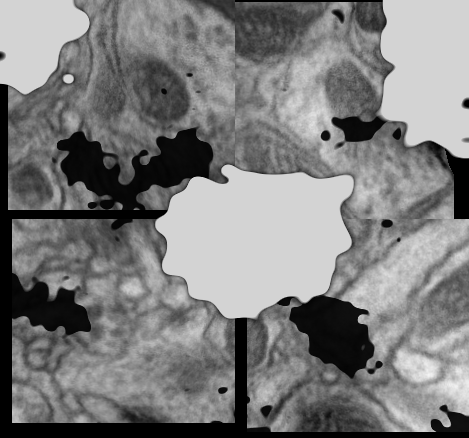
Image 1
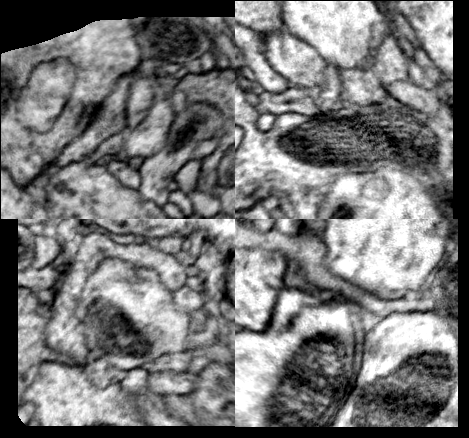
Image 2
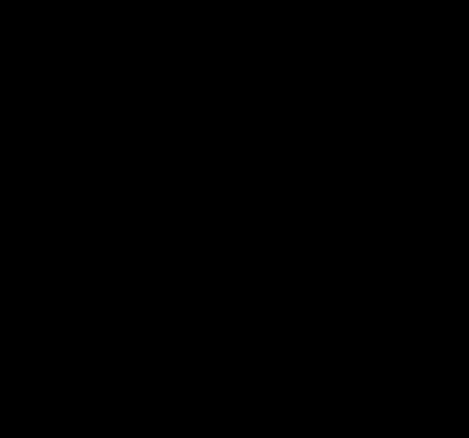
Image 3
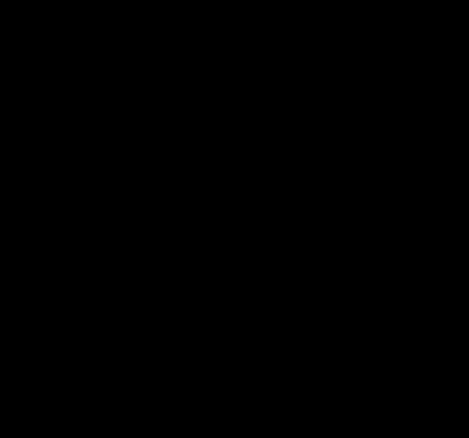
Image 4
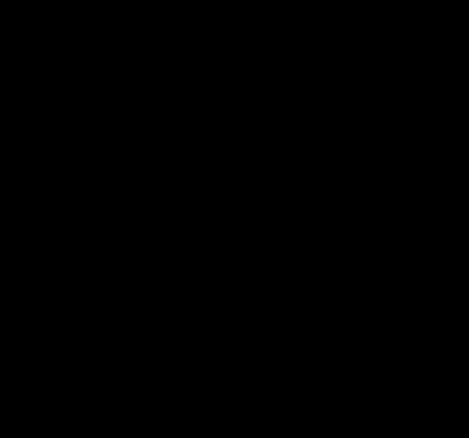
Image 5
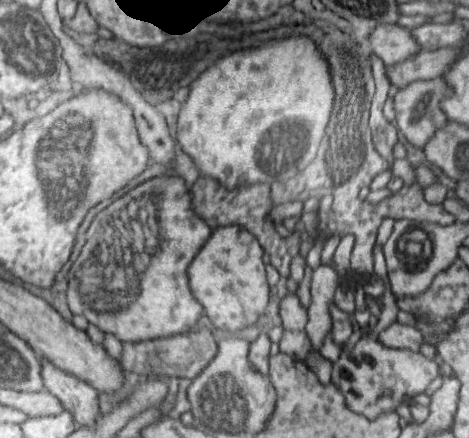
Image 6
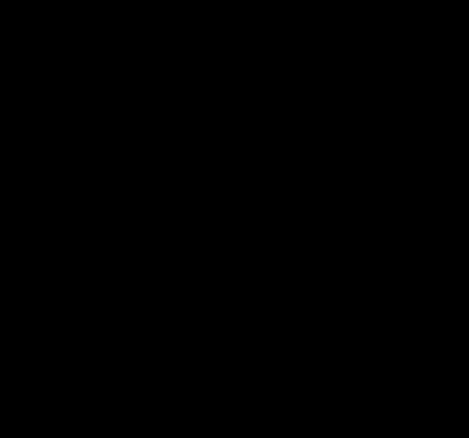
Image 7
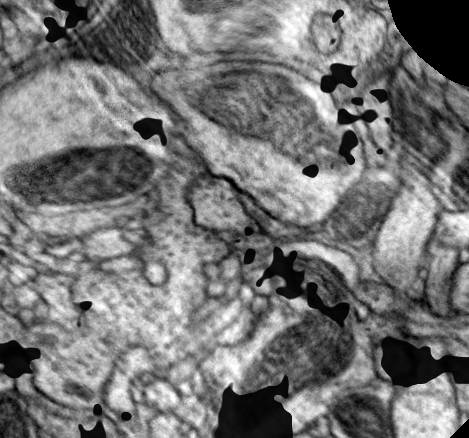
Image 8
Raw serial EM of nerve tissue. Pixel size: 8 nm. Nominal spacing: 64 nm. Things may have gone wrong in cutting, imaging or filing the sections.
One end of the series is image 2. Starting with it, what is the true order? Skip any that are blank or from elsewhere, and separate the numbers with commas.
2, 6, 1, 8

